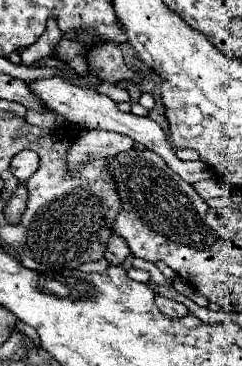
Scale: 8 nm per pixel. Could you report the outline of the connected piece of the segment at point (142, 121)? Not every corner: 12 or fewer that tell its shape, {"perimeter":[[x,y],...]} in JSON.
{"perimeter":[[59,76],[27,82],[45,108],[89,128],[131,136],[185,182],[213,178],[183,162],[155,120]]}

